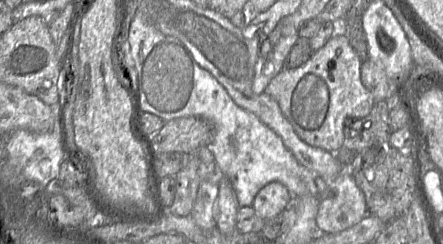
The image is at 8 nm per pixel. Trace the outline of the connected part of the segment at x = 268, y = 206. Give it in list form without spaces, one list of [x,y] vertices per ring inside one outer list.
[[[270,182],[256,194],[252,207],[263,220],[268,220],[280,214],[291,199],[286,186],[280,182]]]

